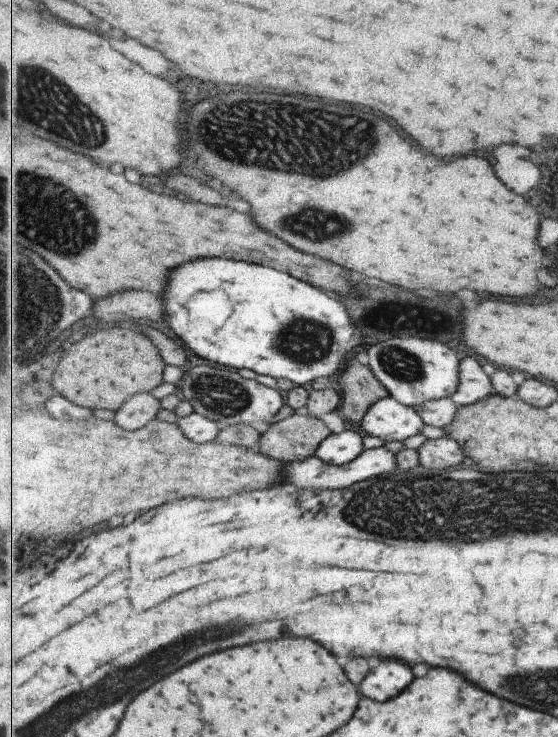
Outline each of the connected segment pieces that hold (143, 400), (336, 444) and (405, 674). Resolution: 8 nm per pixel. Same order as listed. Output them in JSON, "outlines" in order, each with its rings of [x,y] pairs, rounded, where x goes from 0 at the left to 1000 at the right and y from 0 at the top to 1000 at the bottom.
{"outlines":[[[[274,535],[238,537],[238,543],[231,543],[231,548],[224,547],[224,554],[210,559],[206,573],[224,583],[249,583],[263,578],[271,570],[278,570],[289,556],[292,556],[292,548]]],[[[613,583],[582,596],[568,609],[566,619],[579,627],[608,632],[631,628],[651,613],[654,613],[651,592],[636,583]]],[[[683,896],[676,906],[668,906],[654,925],[651,942],[668,950],[697,950],[729,936],[744,923],[740,906],[719,896]]]]}

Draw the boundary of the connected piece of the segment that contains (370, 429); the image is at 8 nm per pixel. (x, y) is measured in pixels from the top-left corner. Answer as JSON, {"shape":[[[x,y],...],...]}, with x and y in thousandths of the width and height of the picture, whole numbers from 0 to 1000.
{"shape":[[[697,536],[661,554],[647,577],[661,590],[688,600],[726,600],[758,586],[762,571],[747,555]]]}

